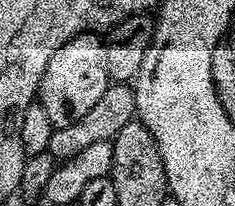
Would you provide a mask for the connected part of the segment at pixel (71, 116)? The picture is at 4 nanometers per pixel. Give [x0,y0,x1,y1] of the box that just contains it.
[38,32,109,128]

